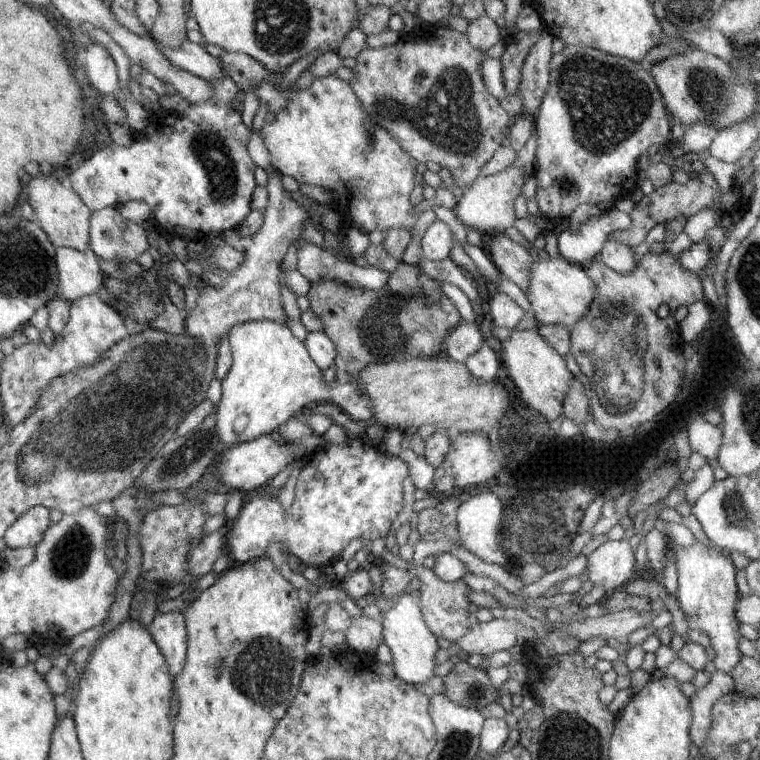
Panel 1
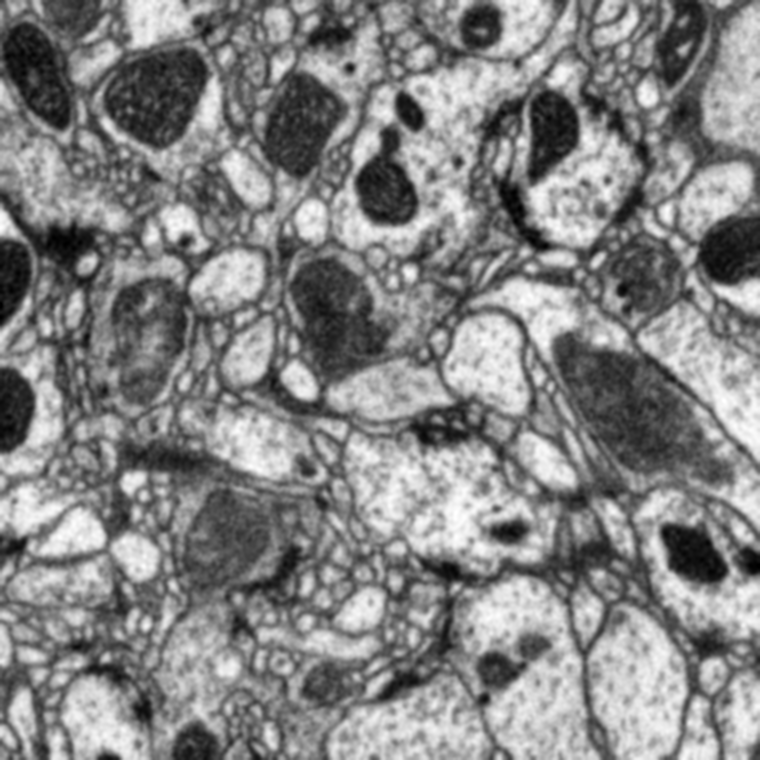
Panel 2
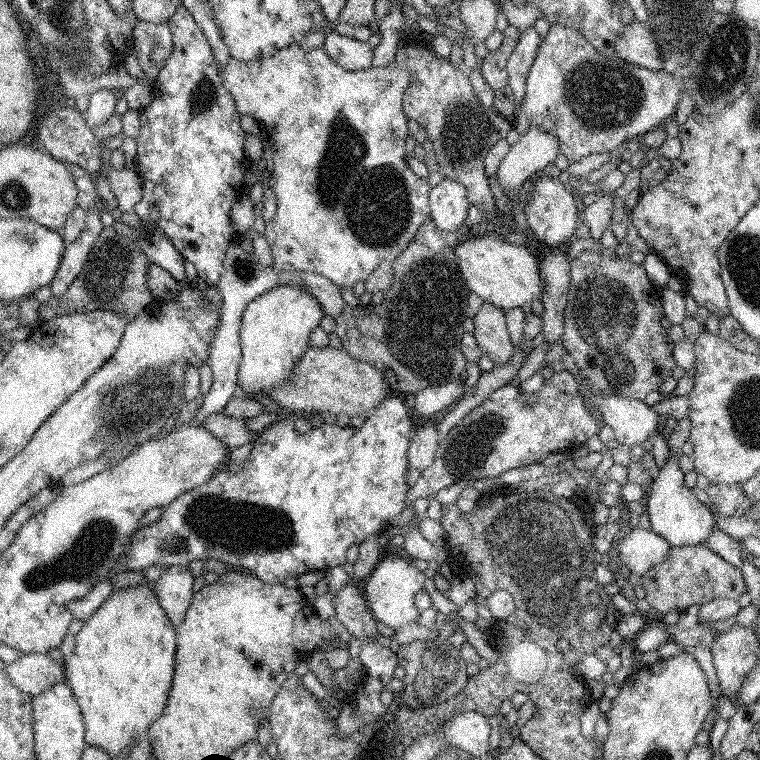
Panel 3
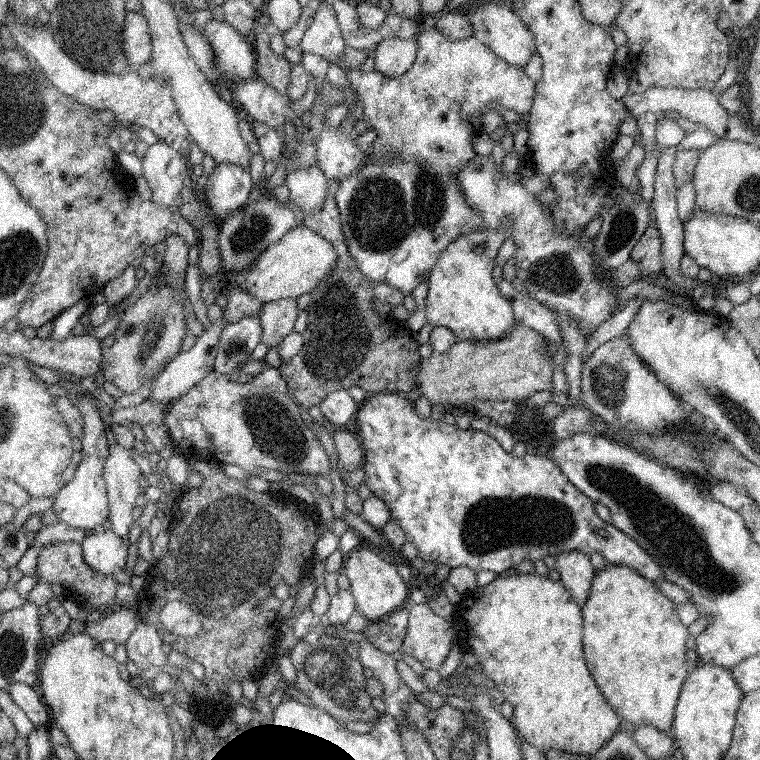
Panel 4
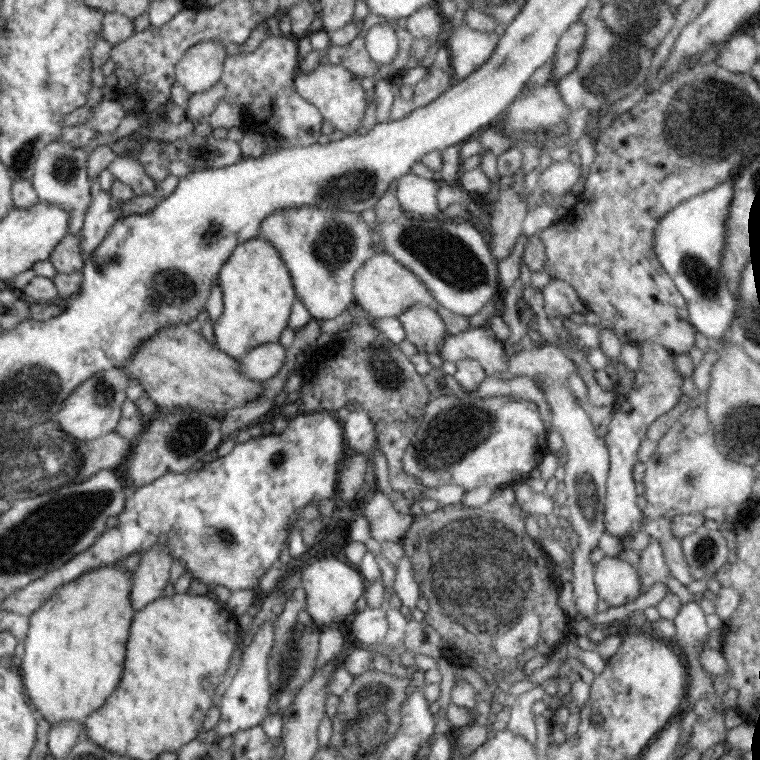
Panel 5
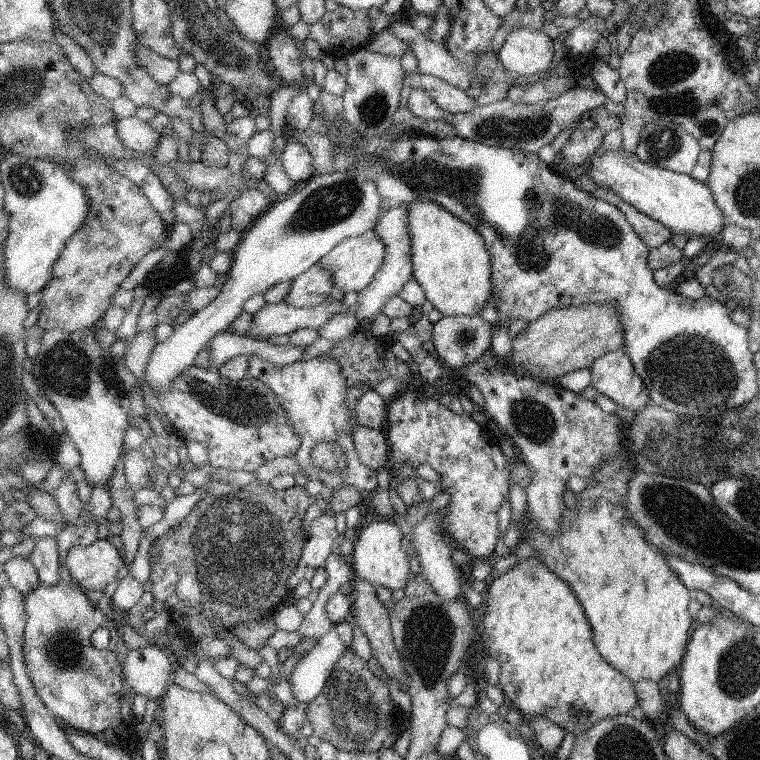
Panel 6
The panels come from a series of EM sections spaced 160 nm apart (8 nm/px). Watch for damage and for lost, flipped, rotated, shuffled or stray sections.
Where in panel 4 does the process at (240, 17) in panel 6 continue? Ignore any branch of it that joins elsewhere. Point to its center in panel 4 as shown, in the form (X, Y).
(238, 53)

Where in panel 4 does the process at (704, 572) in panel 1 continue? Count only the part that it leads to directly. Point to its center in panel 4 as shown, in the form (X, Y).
(83, 505)

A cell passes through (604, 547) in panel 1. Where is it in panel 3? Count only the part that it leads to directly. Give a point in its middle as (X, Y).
(641, 550)

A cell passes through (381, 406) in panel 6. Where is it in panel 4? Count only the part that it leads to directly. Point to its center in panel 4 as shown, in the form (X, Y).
(339, 409)

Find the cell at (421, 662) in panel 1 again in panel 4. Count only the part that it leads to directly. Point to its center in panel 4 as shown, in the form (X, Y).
(377, 586)

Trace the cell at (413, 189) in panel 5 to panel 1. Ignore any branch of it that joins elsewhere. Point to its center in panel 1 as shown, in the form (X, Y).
(436, 244)

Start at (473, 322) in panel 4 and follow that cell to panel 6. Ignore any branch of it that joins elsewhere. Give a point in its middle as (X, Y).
(452, 262)

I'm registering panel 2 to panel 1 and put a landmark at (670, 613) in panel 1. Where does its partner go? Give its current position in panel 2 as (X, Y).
(89, 613)

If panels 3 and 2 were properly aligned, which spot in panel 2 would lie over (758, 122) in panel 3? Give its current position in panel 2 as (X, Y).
(1, 122)

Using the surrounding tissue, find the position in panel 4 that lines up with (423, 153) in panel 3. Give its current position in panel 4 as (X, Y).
(336, 153)

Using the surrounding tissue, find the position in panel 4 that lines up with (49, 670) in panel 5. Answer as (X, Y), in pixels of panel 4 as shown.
(663, 650)

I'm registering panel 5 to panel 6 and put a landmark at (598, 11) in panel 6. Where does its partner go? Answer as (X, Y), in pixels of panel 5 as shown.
(118, 31)

